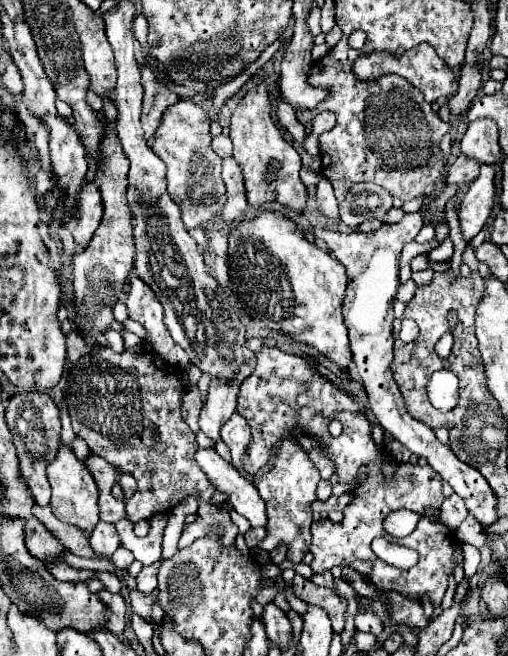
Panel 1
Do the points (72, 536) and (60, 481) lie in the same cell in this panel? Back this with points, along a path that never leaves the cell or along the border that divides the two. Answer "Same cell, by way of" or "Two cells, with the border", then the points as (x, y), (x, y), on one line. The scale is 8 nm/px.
Two cells, with the border (50, 504), (52, 506), (52, 513), (60, 521), (66, 522), (68, 525), (78, 526), (86, 533), (90, 533)

